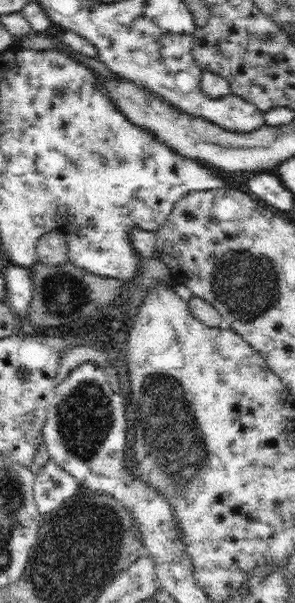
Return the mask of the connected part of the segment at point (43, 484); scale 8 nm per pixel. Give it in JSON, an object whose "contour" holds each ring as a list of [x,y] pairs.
{"contour":[[[53,461],[40,467],[33,485],[33,498],[39,513],[45,515],[51,509],[60,507],[82,489],[77,480]]]}

